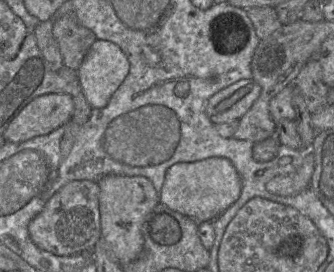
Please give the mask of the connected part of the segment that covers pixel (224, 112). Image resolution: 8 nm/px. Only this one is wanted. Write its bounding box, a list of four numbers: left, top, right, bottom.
[206,79,261,125]

